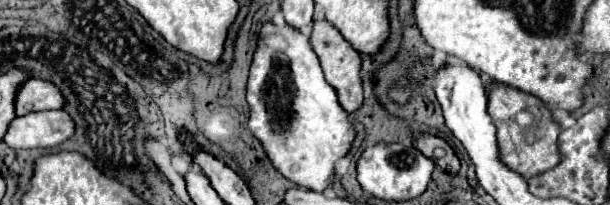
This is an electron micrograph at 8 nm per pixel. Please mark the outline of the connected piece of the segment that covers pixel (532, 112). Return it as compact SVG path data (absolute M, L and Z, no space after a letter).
M492 82L486 88L486 94L488 94L488 116L496 126L498 152L500 152L498 156L502 164L518 172L524 180L530 180L554 168L554 164L558 164L560 160L556 148L560 126L550 118L550 112L546 112L544 104L530 94L512 90L510 86L500 86L498 82Z

